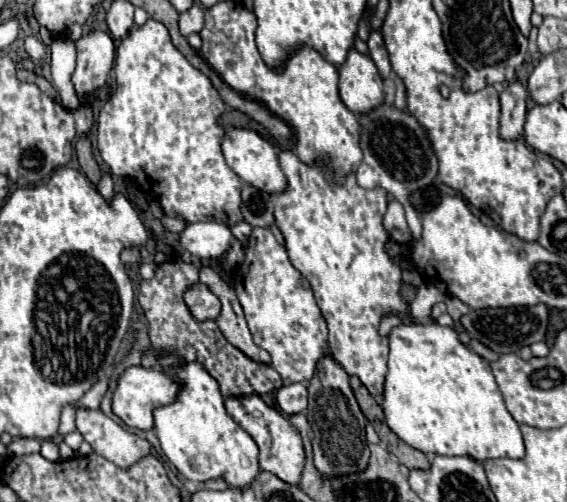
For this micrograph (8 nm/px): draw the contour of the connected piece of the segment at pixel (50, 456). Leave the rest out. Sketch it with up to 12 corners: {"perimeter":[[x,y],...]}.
{"perimeter":[[52,440],[42,442],[42,454],[50,462],[60,460],[58,446]]}

